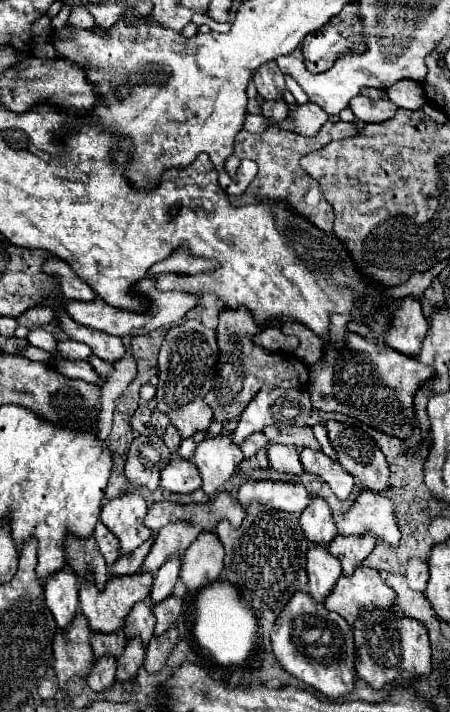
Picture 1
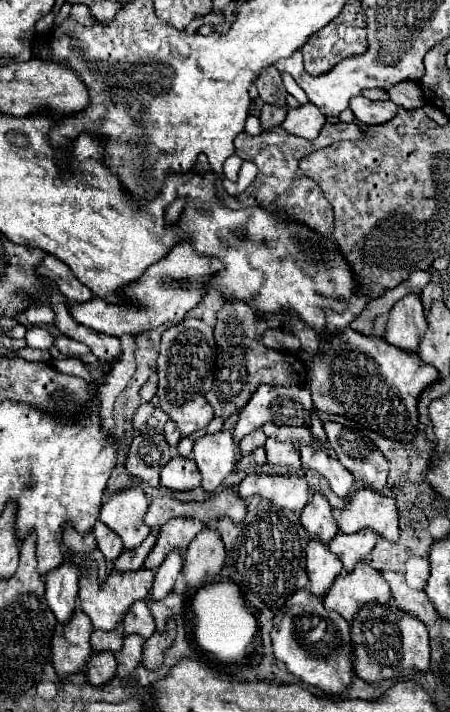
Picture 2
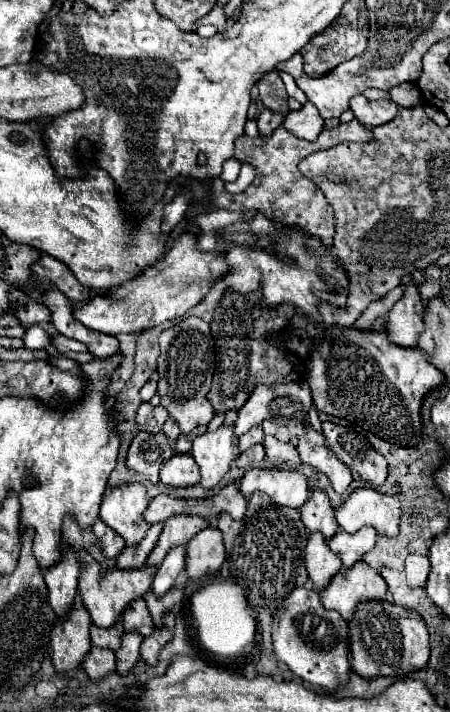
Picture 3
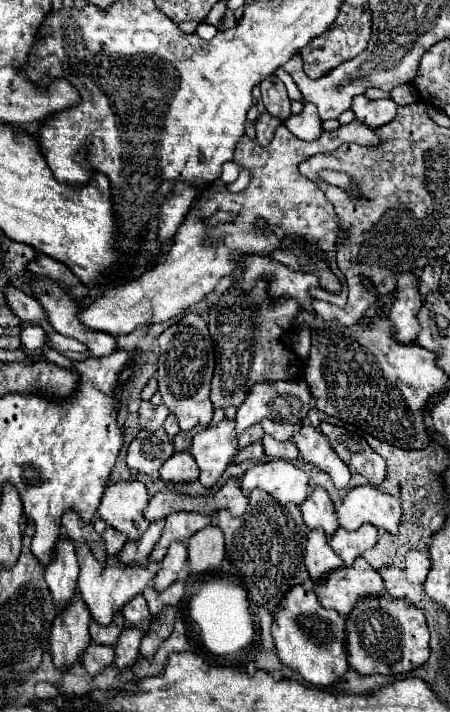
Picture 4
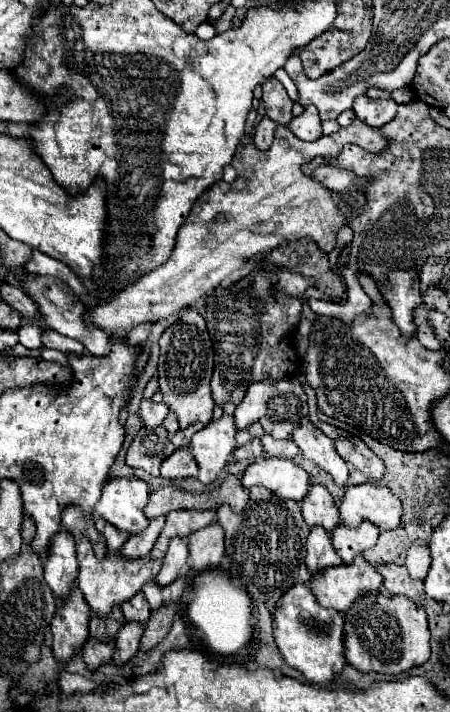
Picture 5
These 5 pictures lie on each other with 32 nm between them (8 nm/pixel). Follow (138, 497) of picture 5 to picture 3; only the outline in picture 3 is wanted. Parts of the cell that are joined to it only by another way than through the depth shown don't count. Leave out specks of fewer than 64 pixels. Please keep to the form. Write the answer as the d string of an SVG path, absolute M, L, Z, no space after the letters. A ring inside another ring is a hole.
M138 482L126 484L114 490L106 490L100 506L100 520L116 530L124 538L126 546L136 546L150 528L142 518L146 508L146 488Z

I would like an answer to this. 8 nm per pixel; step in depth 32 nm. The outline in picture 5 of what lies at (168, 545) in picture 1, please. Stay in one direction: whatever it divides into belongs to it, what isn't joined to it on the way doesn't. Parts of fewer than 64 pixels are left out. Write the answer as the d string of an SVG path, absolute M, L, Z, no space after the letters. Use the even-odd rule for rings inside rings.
M178 510L178 512L170 512L170 516L166 516L166 526L158 538L158 542L154 544L152 552L150 552L150 558L156 560L156 558L162 558L166 554L166 548L170 544L170 540L174 536L182 536L182 540L186 540L192 532L208 526L214 522L214 512L212 510L206 510L206 512L200 512L200 510Z

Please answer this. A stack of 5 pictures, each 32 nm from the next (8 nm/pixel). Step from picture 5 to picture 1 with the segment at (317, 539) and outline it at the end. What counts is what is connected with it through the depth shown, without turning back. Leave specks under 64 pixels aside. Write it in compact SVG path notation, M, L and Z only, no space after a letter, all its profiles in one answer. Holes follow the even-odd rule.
M316 544L308 548L306 558L308 558L306 568L308 568L308 584L310 584L308 594L316 602L324 602L342 574L340 562L334 556L330 556L326 548L316 546Z

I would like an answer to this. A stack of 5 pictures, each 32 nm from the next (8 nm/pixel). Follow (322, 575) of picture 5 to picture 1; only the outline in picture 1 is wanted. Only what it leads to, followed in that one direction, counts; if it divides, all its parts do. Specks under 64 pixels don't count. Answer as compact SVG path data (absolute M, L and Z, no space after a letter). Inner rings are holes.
M358 566L352 576L340 576L324 606L352 626L362 612L392 608L394 600L394 590L382 582L376 570Z

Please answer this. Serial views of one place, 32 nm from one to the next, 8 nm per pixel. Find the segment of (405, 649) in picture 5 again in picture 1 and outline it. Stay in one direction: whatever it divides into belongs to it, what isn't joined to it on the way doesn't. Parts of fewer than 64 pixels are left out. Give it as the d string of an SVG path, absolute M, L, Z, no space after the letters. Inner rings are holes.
M392 610L366 612L354 622L354 642L358 650L356 672L374 690L382 690L386 682L410 682L416 676L432 672L430 642L426 628L410 618L398 618Z

